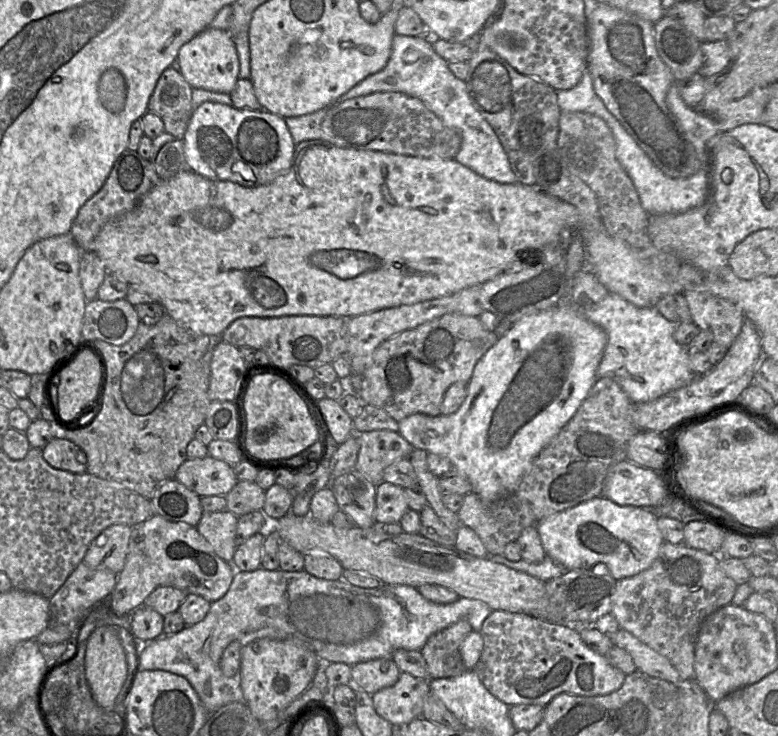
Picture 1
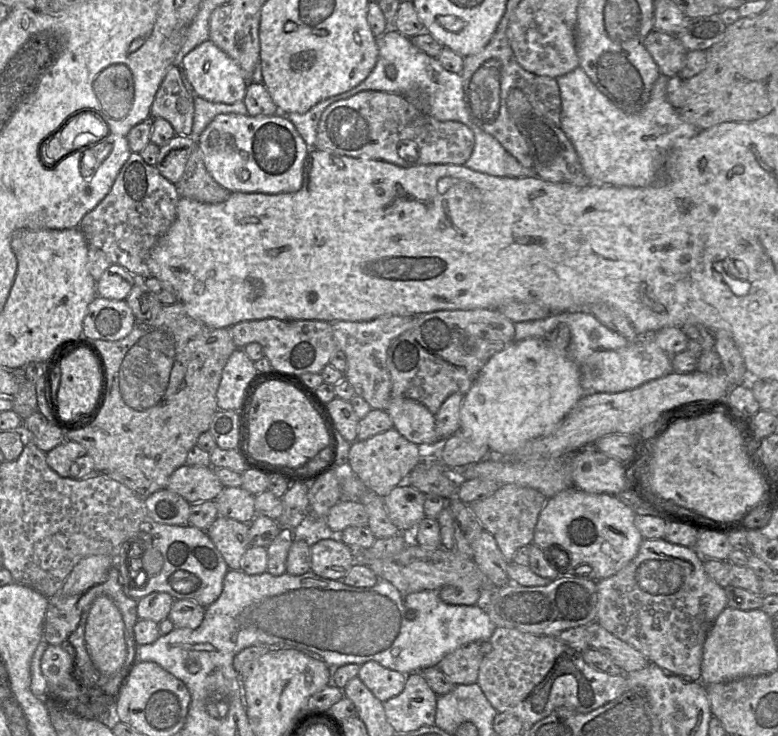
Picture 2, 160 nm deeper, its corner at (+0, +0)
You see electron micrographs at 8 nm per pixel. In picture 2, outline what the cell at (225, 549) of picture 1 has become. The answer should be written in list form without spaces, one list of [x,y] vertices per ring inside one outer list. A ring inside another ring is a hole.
[[[218,516],[206,530],[228,568],[241,570],[241,560],[250,547],[249,523]]]

